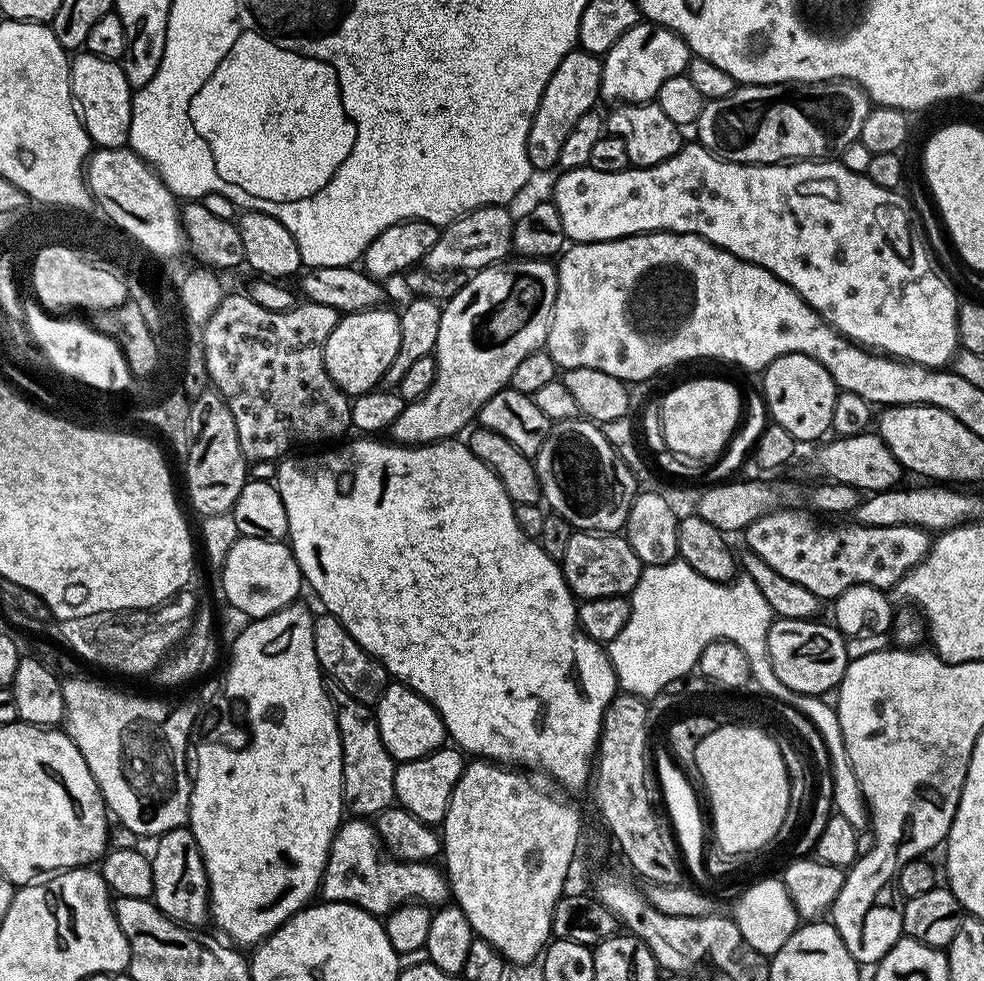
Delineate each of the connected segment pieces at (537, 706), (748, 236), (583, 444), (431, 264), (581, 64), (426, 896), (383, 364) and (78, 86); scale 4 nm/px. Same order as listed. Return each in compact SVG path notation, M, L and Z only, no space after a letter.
M380 438L358 439L362 440L353 444L341 443L336 446L341 448L324 452L321 456L289 454L277 463L274 483L278 494L282 494L282 506L286 506L287 539L307 587L309 584L316 591L317 598L324 603L323 611L336 616L354 639L388 671L389 677L414 689L434 706L442 718L445 733L455 747L468 754L473 752L473 757L505 766L541 768L545 777L553 776L564 790L587 789L594 776L594 757L600 743L604 711L618 695L618 685L607 651L580 629L576 613L578 600L568 589L563 567L550 558L546 550L542 550L539 539L526 535L520 529L515 507L502 482L468 449L467 443L405 446L395 442L383 444L378 440Z
M699 142L685 143L666 162L658 162L649 168L629 166L620 172L594 170L587 166L570 168L559 173L556 185L552 188L550 199L556 205L558 214L562 217L562 230L569 241L578 244L602 242L603 240L617 240L623 236L637 236L643 232L685 232L700 236L708 240L715 248L737 256L739 260L750 262L754 266L762 266L770 270L786 286L790 286L804 299L831 328L843 334L848 340L853 340L877 354L895 356L898 360L909 360L911 364L921 364L927 368L943 369L951 365L957 351L958 338L958 310L960 304L956 300L956 292L936 273L932 260L928 257L928 248L924 245L924 236L920 233L920 224L912 220L912 208L903 196L903 191L894 188L883 188L863 172L851 172L846 166L832 158L818 160L802 160L799 162L785 162L783 164L735 164L729 160L716 156L711 150Z
M583 418L555 421L534 463L543 503L566 518L573 529L597 534L616 534L623 529L638 485L626 462L606 442L599 424Z
M505 205L476 208L443 227L439 240L423 258L425 269L437 274L468 274L501 263L510 253L515 217Z
M583 50L568 52L566 58L558 62L558 70L550 74L550 82L546 82L546 90L542 90L542 98L538 102L538 110L532 119L526 142L526 150L533 169L552 167L555 169L559 165L562 142L566 142L570 130L574 130L578 118L593 111L597 107L596 100L601 99L600 75L603 69L601 57Z
M350 818L341 823L332 840L324 876L320 879L319 895L325 901L358 905L379 916L385 916L398 905L410 901L440 906L449 899L450 885L443 871L434 867L428 862L406 863L388 858L375 825L364 818Z
M388 306L341 315L330 338L326 338L326 370L343 392L347 392L349 397L358 397L375 389L383 381L386 370L390 370L390 362L394 362L394 354L398 354L399 341L400 318Z
M80 50L71 57L68 70L72 79L72 99L96 148L122 148L127 145L134 89L126 82L123 67L117 61L98 58Z

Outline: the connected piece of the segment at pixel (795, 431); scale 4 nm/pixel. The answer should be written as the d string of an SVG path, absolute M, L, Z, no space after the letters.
M795 352L794 354L785 354L779 356L773 364L769 364L763 369L764 376L764 400L768 403L768 412L771 423L790 430L790 434L797 442L804 440L819 441L825 431L826 433L832 427L832 415L834 414L834 402L838 391L836 383L830 378L830 374L814 358L803 356Z

